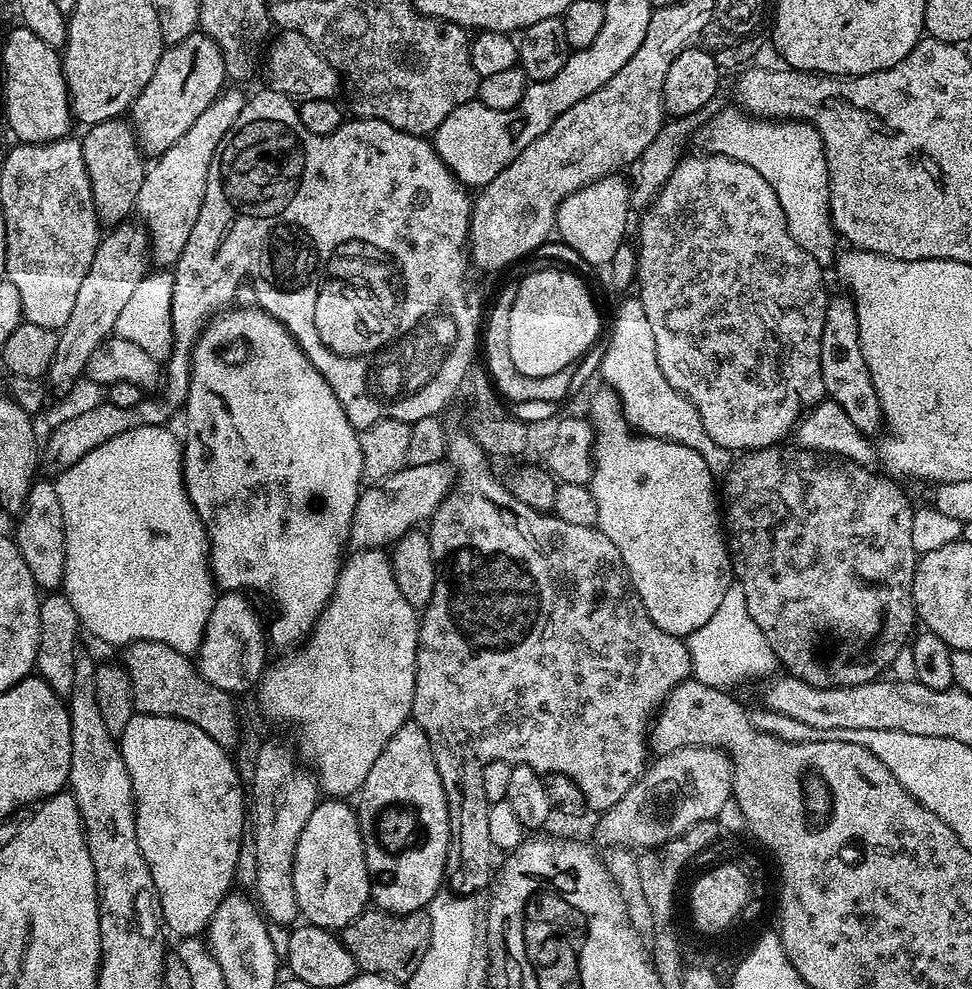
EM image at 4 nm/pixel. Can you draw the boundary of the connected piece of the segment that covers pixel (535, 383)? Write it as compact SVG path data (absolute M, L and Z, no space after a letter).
M510 287L504 288L496 296L492 309L487 309L486 319L482 324L482 364L488 370L489 378L496 392L509 405L512 404L544 404L554 406L554 380L566 380L566 391L571 393L574 388L574 376L571 371L565 370L558 374L546 374L542 378L530 378L522 374L514 366L510 358L510 310L512 309L512 298L514 292Z

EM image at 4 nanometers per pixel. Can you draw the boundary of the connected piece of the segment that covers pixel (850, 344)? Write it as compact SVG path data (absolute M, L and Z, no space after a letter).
M829 299L826 306L826 318L822 330L822 349L819 354L819 365L822 369L822 380L827 397L842 406L843 412L858 430L867 436L883 427L883 412L880 400L873 388L869 368L865 365L862 354L856 307L851 299Z

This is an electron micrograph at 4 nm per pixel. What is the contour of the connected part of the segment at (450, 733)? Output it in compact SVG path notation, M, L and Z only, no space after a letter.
M463 434L463 436L453 435L451 439L449 439L446 460L447 463L452 465L456 477L452 491L449 492L444 501L438 505L436 513L434 513L431 520L427 521L426 524L430 550L434 550L436 581L434 582L434 590L432 591L432 597L430 598L428 607L423 609L422 619L420 620L420 633L418 634L418 646L416 647L414 702L412 703L411 719L421 728L421 730L423 730L426 734L426 738L430 742L430 750L434 754L434 762L436 763L436 769L438 770L438 778L442 778L442 790L446 790L446 806L448 807L448 821L450 822L450 846L448 847L448 871L446 873L447 887L451 889L455 895L472 898L477 895L475 892L480 892L483 888L485 891L485 889L489 887L490 881L494 876L494 864L492 868L491 862L488 861L491 856L494 856L494 849L490 842L490 830L486 826L489 802L486 798L486 790L482 790L481 770L490 762L498 762L501 760L502 762L506 762L513 766L525 764L526 766L535 768L536 771L541 774L549 772L564 774L568 778L572 779L577 784L578 788L582 790L587 807L591 809L592 812L593 810L596 811L596 814L603 814L607 812L608 809L613 808L613 806L616 805L616 803L634 787L636 781L640 779L642 773L645 771L646 761L650 756L650 725L656 713L659 712L661 704L664 703L664 699L669 696L678 685L689 679L689 677L693 675L693 671L687 643L685 643L681 637L670 634L666 630L662 630L655 622L653 622L650 618L650 614L646 614L646 606L642 606L642 602L636 596L636 591L632 589L632 583L628 577L628 571L622 562L622 554L618 554L618 546L614 546L614 542L610 542L610 538L606 538L606 534L602 534L599 528L595 526L570 526L570 522L562 522L562 518L558 518L554 514L539 512L530 506L526 506L526 502L518 502L518 498L514 498L514 494L510 494L510 490L505 484L503 484L503 482L499 479L495 480L495 478L488 473L488 463L490 463L489 457L485 455L485 452L480 448L478 442L472 440L472 437L468 434Z

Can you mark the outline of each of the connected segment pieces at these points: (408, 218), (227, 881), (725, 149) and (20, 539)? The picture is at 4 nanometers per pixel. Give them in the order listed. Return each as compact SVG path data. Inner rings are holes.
M269 90L261 91L262 92L254 93L253 96L249 95L247 99L245 99L242 110L238 114L238 118L234 118L234 126L230 126L230 130L222 138L222 142L218 142L218 150L214 150L214 158L210 162L208 173L206 174L206 194L202 198L202 210L198 210L198 222L194 222L194 230L190 230L190 238L186 238L186 246L174 265L174 271L172 272L172 277L174 278L174 298L172 299L172 353L166 362L166 371L162 376L162 387L159 389L159 392L161 391L160 400L148 400L148 398L144 398L141 399L139 406L136 408L114 406L107 402L101 402L100 405L88 408L60 423L53 430L46 446L46 460L49 468L54 470L53 473L58 474L68 469L70 466L76 465L77 462L81 461L82 458L90 452L90 450L97 449L98 446L104 445L106 442L110 441L111 438L116 438L119 434L128 433L130 430L142 428L146 425L154 425L156 427L167 425L169 423L167 420L170 419L179 408L181 411L181 409L185 407L188 391L190 390L192 348L196 345L196 339L199 338L201 332L204 331L206 325L213 319L213 317L225 311L225 309L235 301L232 299L235 298L236 291L240 288L240 283L242 283L247 276L252 279L252 288L256 291L255 303L263 308L265 312L271 314L271 316L292 335L293 340L296 341L296 345L303 350L305 358L312 364L316 361L316 356L322 354L322 356L326 356L324 362L326 362L326 364L332 364L332 366L326 366L326 368L330 368L330 370L324 370L324 372L326 372L326 382L334 390L336 396L339 392L372 392L372 404L384 404L384 400L392 400L392 404L396 404L396 392L450 392L456 396L457 392L461 389L460 383L463 382L464 384L465 381L469 379L469 369L474 363L474 357L472 357L472 355L474 355L475 352L477 355L478 352L478 329L482 324L482 308L480 312L479 306L468 297L467 288L470 256L465 249L468 248L468 223L472 221L473 202L473 197L470 195L469 189L461 184L460 181L456 179L455 175L449 171L446 165L442 162L439 154L436 152L435 147L433 147L429 141L427 144L427 139L425 139L424 136L412 136L409 132L398 130L394 126L390 126L381 120L362 120L359 118L352 118L341 124L338 130L334 130L334 134L326 134L325 136L310 134L310 130L306 130L306 126L302 126L302 122L296 113L297 105L293 103L289 97L284 96L282 93L271 92Z
M134 714L118 743L136 795L138 846L154 878L163 923L176 938L199 937L237 879L236 864L246 840L245 785L240 785L229 749L214 742L206 730L173 716Z
M725 108L691 135L695 149L752 166L774 190L794 242L822 266L831 265L838 256L838 237L828 211L828 163L820 135L803 122L766 121L730 112Z
M37 479L24 499L24 511L19 513L14 531L16 549L22 554L22 562L30 569L37 589L56 590L63 585L66 570L66 530L62 518L62 502L58 502L58 490L51 479Z

